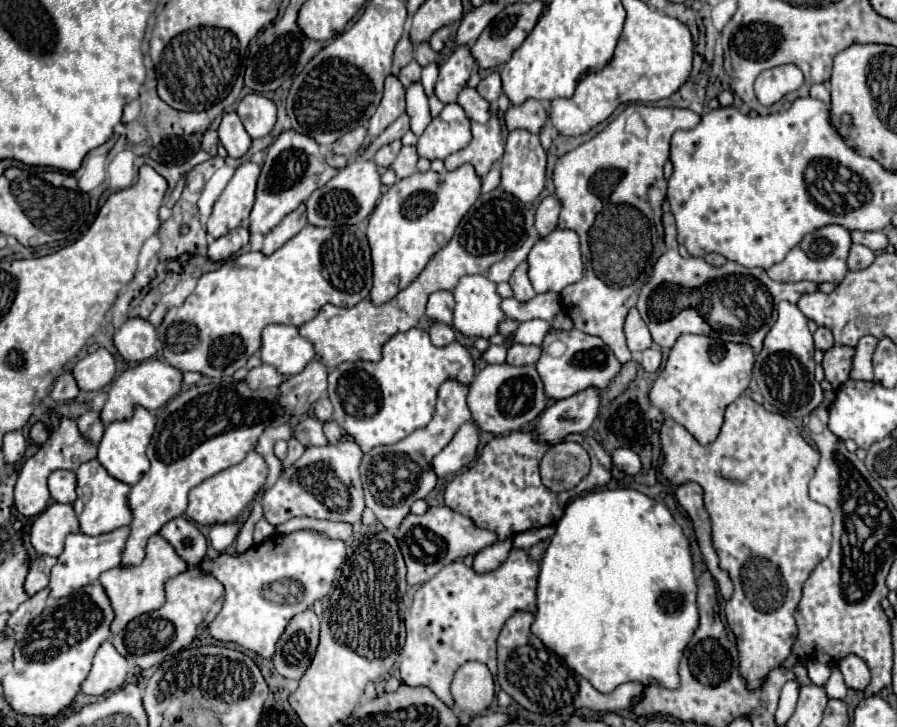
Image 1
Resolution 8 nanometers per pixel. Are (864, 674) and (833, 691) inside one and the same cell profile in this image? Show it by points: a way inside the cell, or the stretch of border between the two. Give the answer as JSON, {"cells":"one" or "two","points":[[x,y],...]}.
{"cells":"two","points":[[837,664],[837,666],[840,668],[840,671],[842,672],[842,675],[844,676],[846,685],[849,687],[849,690]]}

